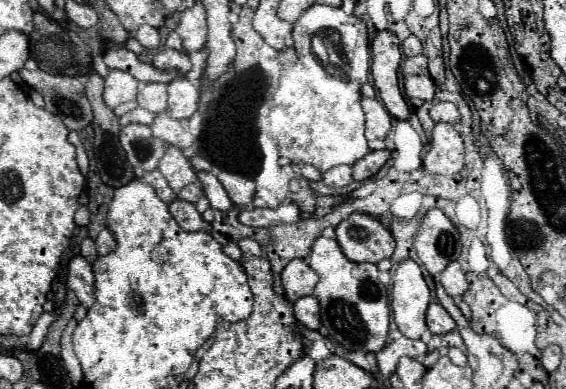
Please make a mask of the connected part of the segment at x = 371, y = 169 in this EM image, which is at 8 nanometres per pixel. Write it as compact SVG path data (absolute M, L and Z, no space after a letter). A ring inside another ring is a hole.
M380 150L380 152L368 152L362 162L356 162L352 166L352 170L356 168L356 178L362 180L362 178L372 178L378 174L378 170L386 164L386 160L390 158L390 150ZM360 168L360 170L358 170Z

